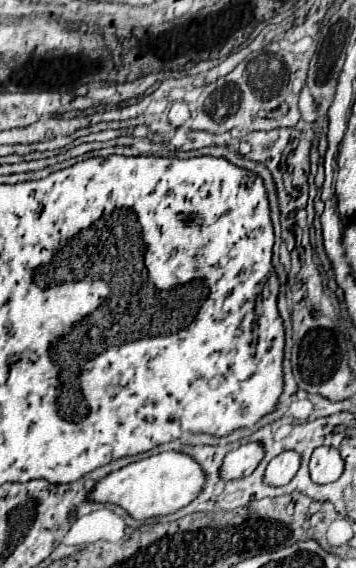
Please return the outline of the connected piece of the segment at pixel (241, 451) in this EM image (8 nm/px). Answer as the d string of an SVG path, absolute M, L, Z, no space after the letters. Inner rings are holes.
M254 442L244 444L244 446L232 450L222 460L220 478L222 480L238 480L238 478L250 476L256 470L256 466L260 464L262 456L264 456L262 446L260 444L254 444Z

